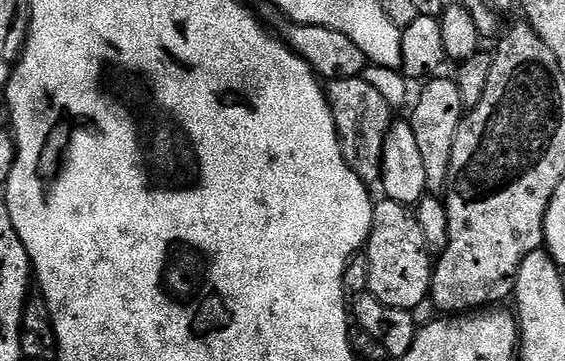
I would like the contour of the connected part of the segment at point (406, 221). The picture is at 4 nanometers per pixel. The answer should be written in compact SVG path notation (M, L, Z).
M396 201L380 202L375 205L375 218L365 246L369 263L367 292L389 307L412 309L431 292L433 257L427 252L425 235L421 235L421 223L417 223L414 212Z

